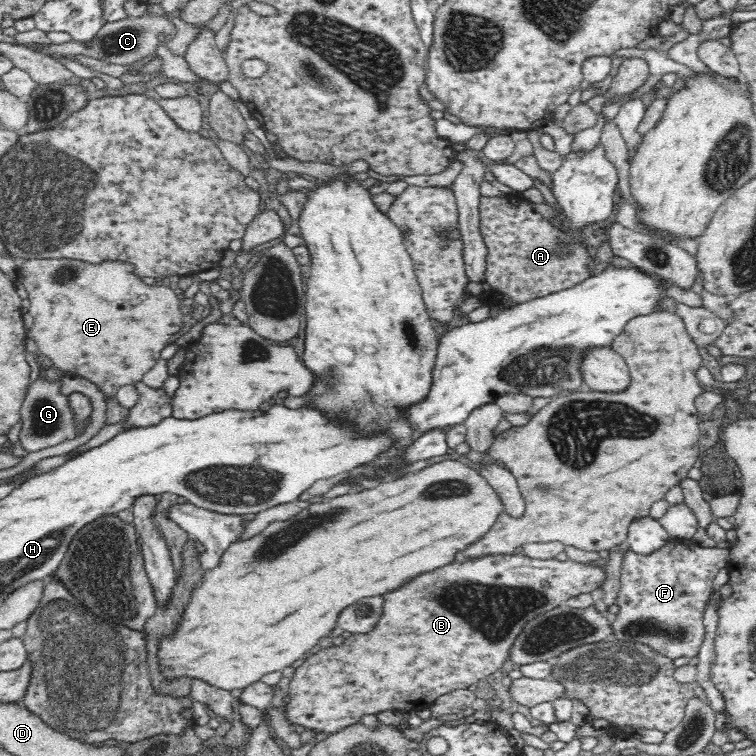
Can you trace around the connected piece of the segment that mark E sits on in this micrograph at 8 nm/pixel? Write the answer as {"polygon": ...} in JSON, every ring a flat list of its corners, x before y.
{"polygon":[[31,258,20,261,19,280,30,300,29,314,34,319,26,336,34,339,39,353,65,374,88,378,108,398,116,397,121,386,141,382,162,358,163,348,182,326,182,315,173,289,165,282,148,285,136,275,130,262,90,263,73,258]]}

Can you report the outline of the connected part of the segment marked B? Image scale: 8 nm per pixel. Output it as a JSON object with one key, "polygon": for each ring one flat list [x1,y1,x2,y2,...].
{"polygon":[[524,553,485,554,479,557,466,557,464,562,452,560,452,562,444,564,440,568,436,568,436,570,422,572,416,578,406,580,404,586,398,586,396,590,390,590,388,594,382,596,384,602,380,618,377,618,377,623,370,632,366,632,366,634,352,634,340,645,322,647,318,652,302,660,290,678,283,715,295,726,302,726,306,730,324,732,332,736,334,733,348,728,348,726,360,723,360,719,362,716,366,716,366,714,374,714,376,716,386,712,386,710,401,712,422,710,434,704,436,698,444,696,448,692,458,689,473,689,479,680,496,672,502,666,502,663,508,659,510,648,512,648,512,645,518,639,529,620,534,620,536,616,540,616,540,614,544,614,560,604,564,604,568,598,592,592,594,587,599,587,604,577,605,574,603,574,602,567,590,567,588,563,582,564,570,559,564,561,558,561,554,558,537,559]]}

